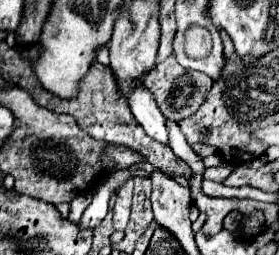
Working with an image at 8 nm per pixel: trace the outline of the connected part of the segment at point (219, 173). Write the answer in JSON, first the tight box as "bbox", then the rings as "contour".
{"bbox":[205,166,231,182],"contour":[[[221,166],[221,168],[205,168],[205,178],[207,180],[213,180],[213,182],[223,182],[229,174],[231,174],[231,170],[227,166]]]}

